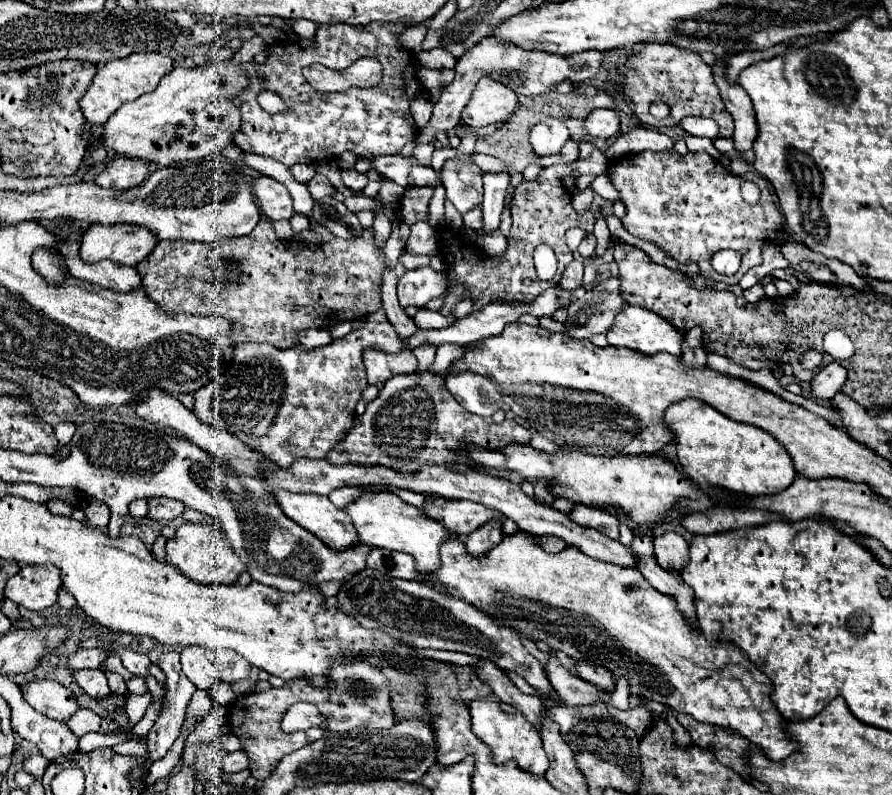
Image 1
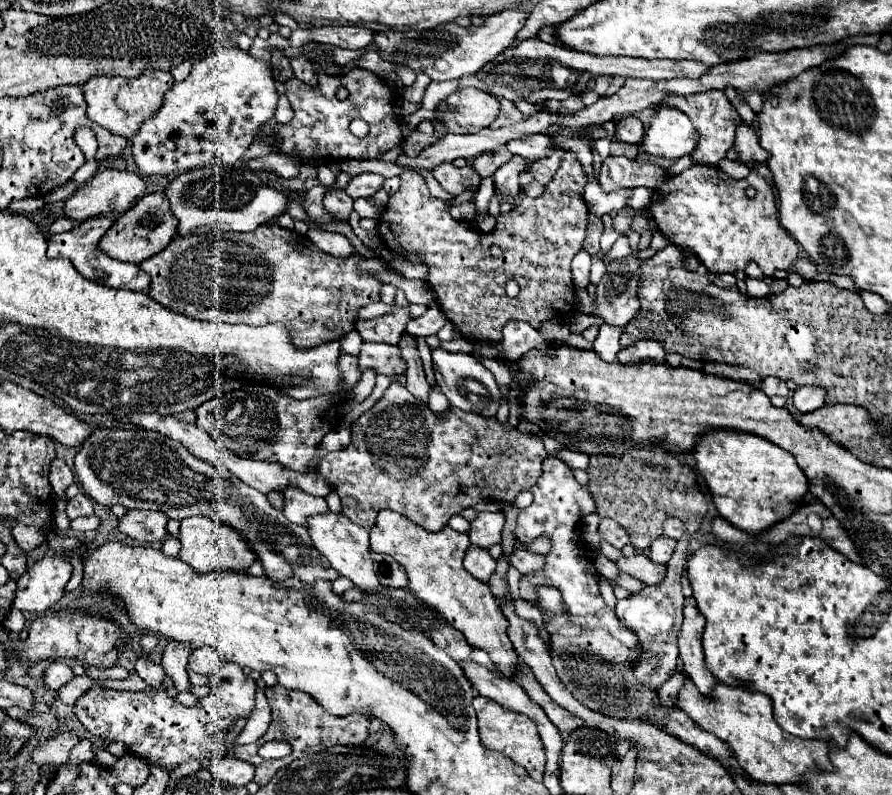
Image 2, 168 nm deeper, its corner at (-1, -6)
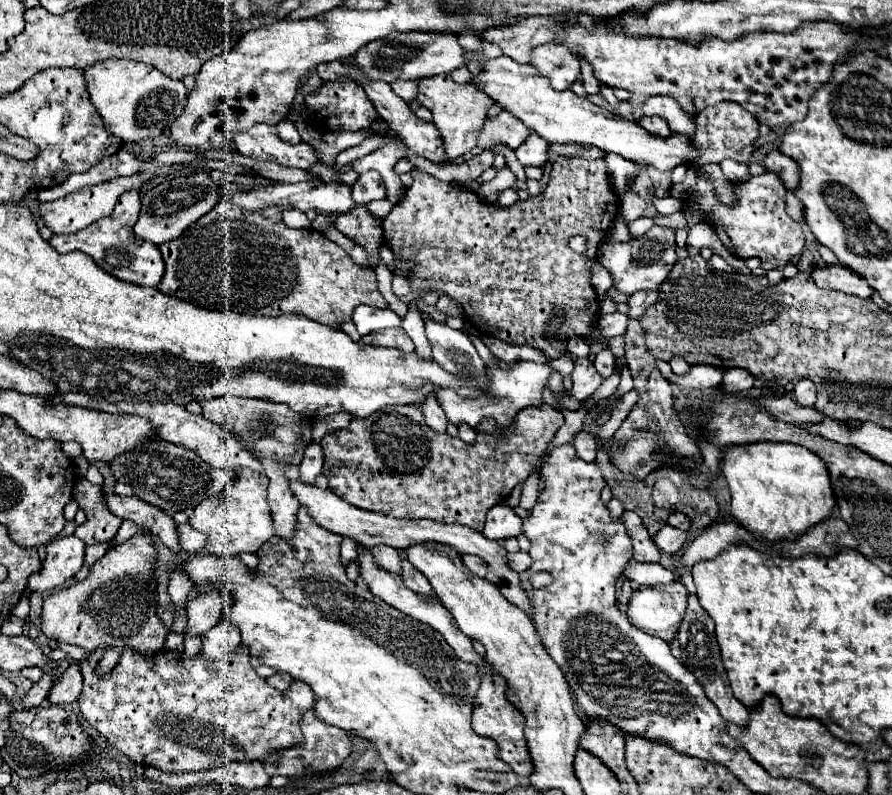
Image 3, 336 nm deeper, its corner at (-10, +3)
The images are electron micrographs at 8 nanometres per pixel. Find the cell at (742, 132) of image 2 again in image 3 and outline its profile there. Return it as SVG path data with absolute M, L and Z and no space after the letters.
M770 152L766 158L764 158L764 166L766 170L772 170L772 172L778 172L782 184L786 186L786 190L794 192L794 188L798 188L798 166L792 158L788 158L786 154L782 152Z

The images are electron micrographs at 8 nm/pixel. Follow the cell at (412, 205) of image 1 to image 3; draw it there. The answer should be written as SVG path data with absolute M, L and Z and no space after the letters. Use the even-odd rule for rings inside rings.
M562 158L560 162L556 162L552 166L552 172L550 172L550 180L548 180L548 186L544 192L536 194L536 196L530 196L528 200L518 200L516 204L508 206L508 208L500 208L496 204L486 204L476 192L468 190L468 188L456 188L456 184L446 184L422 170L412 170L412 178L414 178L414 184L408 188L408 192L404 194L402 202L396 204L392 208L392 212L384 218L382 222L382 228L384 228L384 244L394 252L396 258L402 258L406 262L412 264L412 274L410 274L410 288L414 292L420 292L424 294L424 290L440 290L448 296L452 296L454 300L460 302L460 306L464 308L464 314L466 314L466 320L482 334L492 334L496 338L500 338L502 342L508 342L508 344L528 344L532 348L538 348L540 352L546 354L548 360L554 360L554 358L560 358L568 352L568 344L566 340L570 338L588 338L588 334L592 332L592 326L598 322L600 318L600 304L596 304L596 292L592 288L592 282L590 282L590 270L592 270L592 260L596 258L596 252L598 252L598 244L602 244L602 240L606 238L606 232L608 228L612 226L612 222L616 220L618 216L618 196L610 184L610 178L608 178L608 164L604 160L584 160L584 158ZM574 234L584 234L588 236L588 250L586 254L576 254L570 250L568 246L568 240L570 236Z

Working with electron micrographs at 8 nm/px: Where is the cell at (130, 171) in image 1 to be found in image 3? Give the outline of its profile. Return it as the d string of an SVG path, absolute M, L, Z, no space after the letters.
M142 172L142 174L132 174L132 176L120 176L120 178L114 178L114 180L108 180L108 182L100 182L96 186L86 186L86 188L80 188L78 192L72 192L72 194L66 194L64 198L60 200L54 200L54 202L46 202L46 204L40 204L38 206L38 212L44 220L44 224L54 232L54 234L76 234L80 232L82 228L90 226L92 222L108 216L110 212L114 212L114 204L116 204L116 198L130 190L130 188L140 188L146 180L150 180L152 174L150 172Z

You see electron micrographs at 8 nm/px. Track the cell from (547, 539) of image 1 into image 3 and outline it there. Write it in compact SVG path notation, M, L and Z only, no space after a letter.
M516 552L516 554L508 554L508 564L510 568L514 568L514 572L524 572L530 568L532 560L528 552Z

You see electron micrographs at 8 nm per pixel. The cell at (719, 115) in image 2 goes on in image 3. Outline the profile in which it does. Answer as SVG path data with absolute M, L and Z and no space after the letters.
M720 102L716 106L706 108L702 114L696 117L696 136L694 146L702 152L698 160L698 168L712 162L722 162L726 158L732 158L736 162L748 162L750 154L754 152L754 142L758 140L758 122L750 112L742 110L736 102Z

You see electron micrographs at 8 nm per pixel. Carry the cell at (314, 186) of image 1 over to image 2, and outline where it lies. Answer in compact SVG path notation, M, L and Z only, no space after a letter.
M329 187L327 189L327 193L323 197L323 205L333 217L337 217L341 221L347 221L349 213L353 211L353 199L339 187Z

